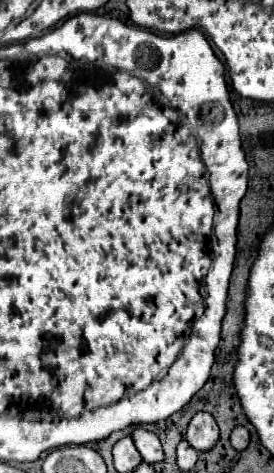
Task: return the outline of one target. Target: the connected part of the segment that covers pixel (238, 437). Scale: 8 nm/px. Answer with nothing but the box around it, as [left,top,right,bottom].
[230,426,250,450]

